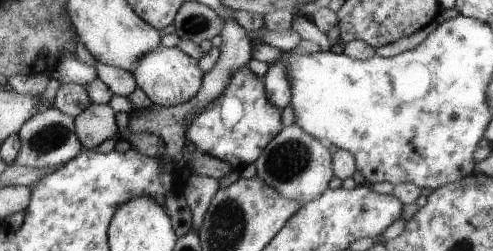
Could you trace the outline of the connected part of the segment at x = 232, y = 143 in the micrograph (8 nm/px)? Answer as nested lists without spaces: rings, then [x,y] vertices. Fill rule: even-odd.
[[[246,64],[231,73],[223,93],[193,117],[185,129],[185,143],[193,144],[197,152],[225,161],[233,170],[240,171],[256,162],[264,148],[283,130],[281,112],[281,107],[269,103],[264,80],[254,75]]]

